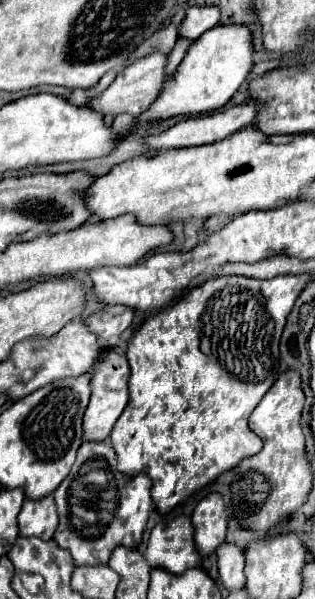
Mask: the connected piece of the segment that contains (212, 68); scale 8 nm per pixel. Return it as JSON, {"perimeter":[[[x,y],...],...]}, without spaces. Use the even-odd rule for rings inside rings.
{"perimeter":[[[229,24],[207,30],[199,40],[195,40],[189,46],[175,74],[171,74],[165,80],[167,84],[163,84],[159,98],[155,98],[155,102],[147,108],[147,112],[135,118],[133,126],[145,122],[159,122],[173,116],[199,116],[221,108],[245,82],[247,74],[251,72],[251,66],[253,66],[253,40],[247,26]]]}

